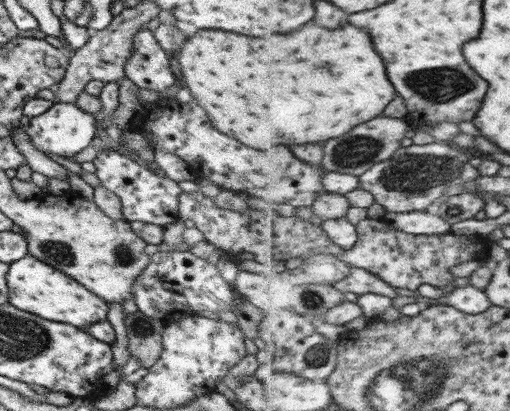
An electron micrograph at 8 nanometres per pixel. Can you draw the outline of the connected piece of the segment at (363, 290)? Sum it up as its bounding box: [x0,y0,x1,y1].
[333,267,397,299]

